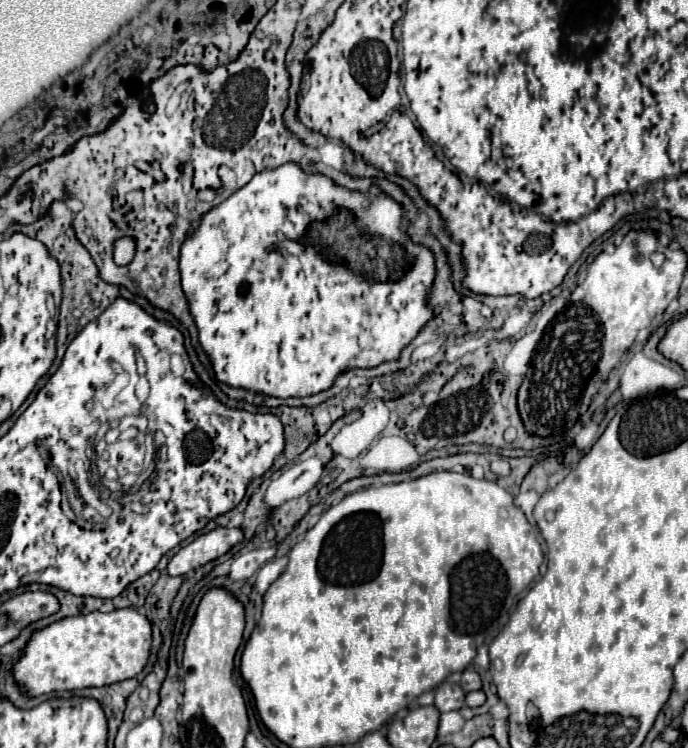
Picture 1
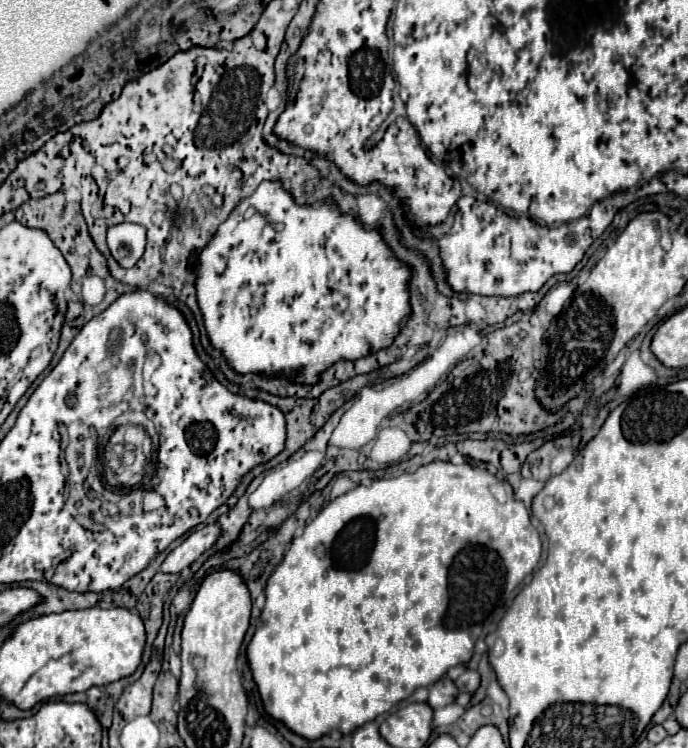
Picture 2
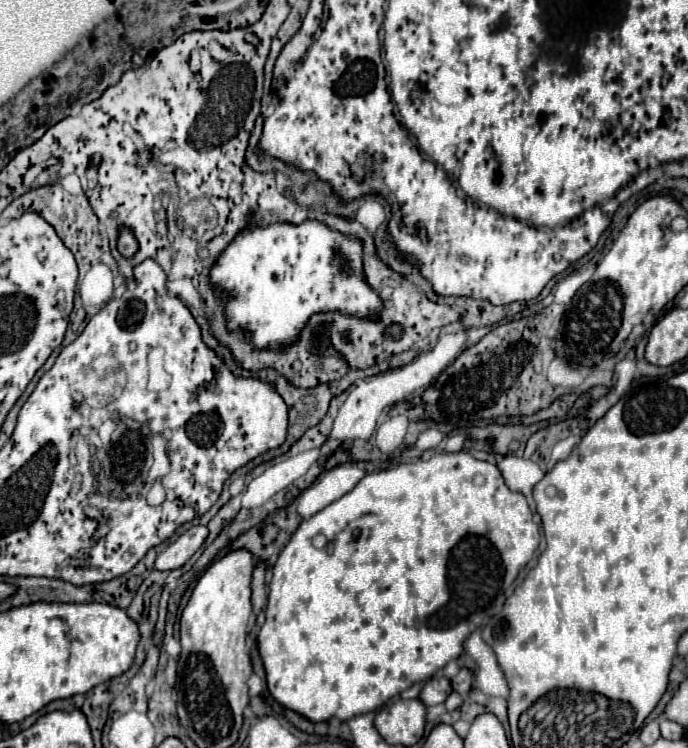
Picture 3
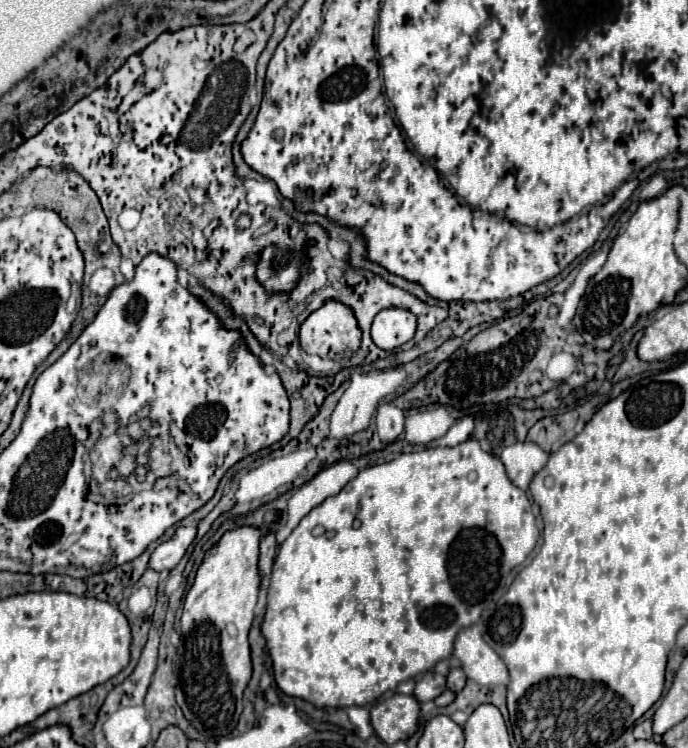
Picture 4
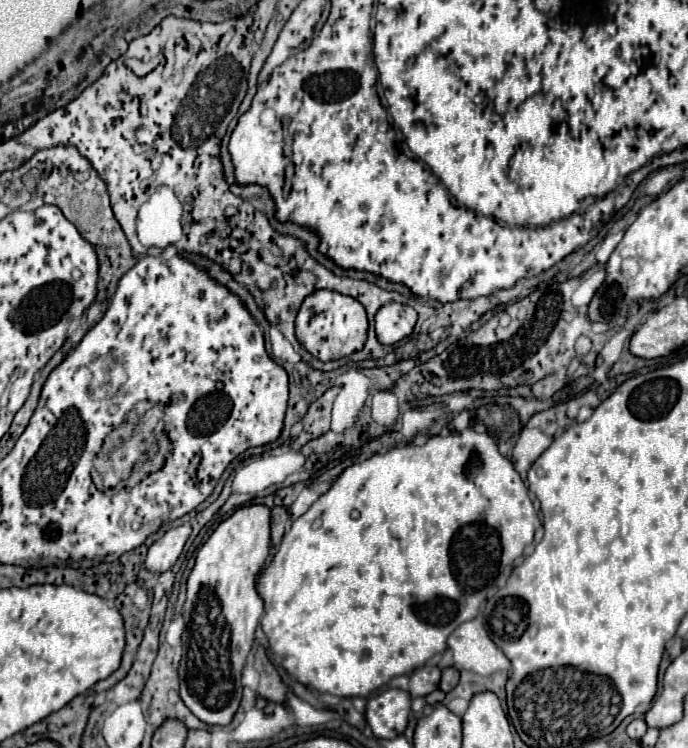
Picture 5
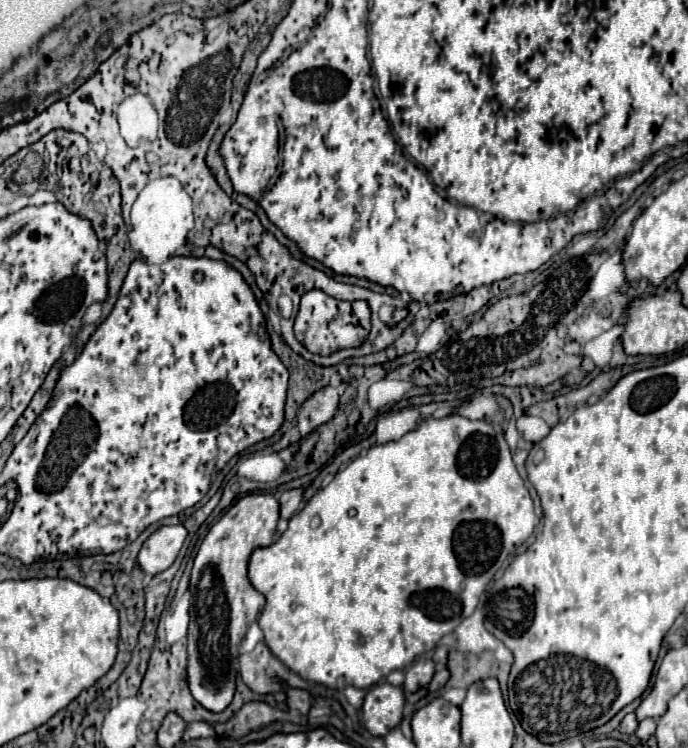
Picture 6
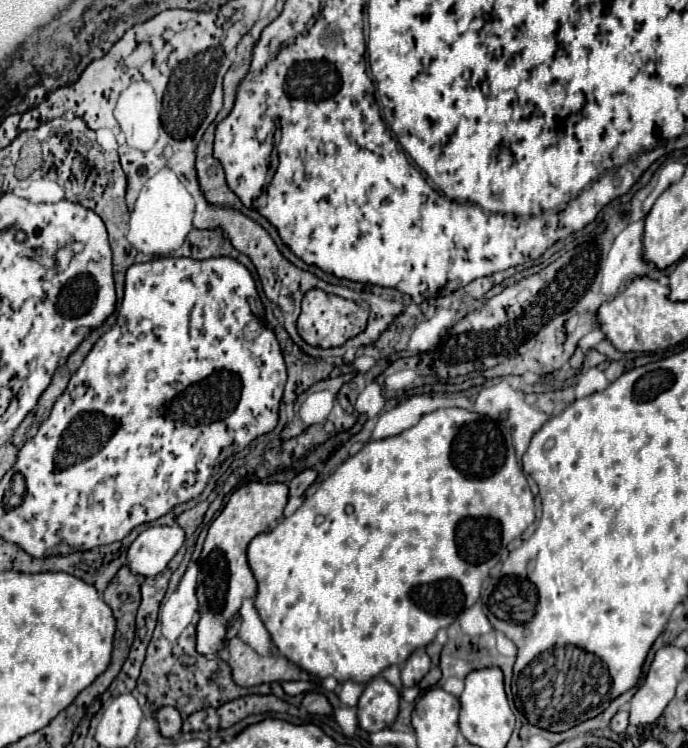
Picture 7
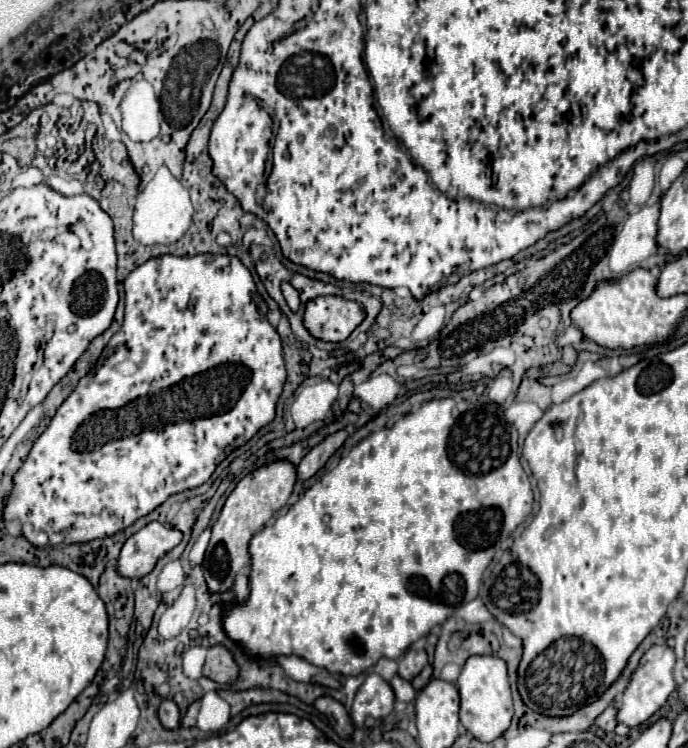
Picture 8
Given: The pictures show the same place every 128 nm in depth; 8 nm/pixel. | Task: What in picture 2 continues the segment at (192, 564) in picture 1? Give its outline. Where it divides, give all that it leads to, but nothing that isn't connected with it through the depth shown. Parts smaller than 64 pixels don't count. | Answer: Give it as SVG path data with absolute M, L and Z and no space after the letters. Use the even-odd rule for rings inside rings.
M208 524L202 530L194 530L180 546L176 546L162 564L162 572L178 574L188 568L194 560L198 560L208 548L216 544L222 530L218 524Z

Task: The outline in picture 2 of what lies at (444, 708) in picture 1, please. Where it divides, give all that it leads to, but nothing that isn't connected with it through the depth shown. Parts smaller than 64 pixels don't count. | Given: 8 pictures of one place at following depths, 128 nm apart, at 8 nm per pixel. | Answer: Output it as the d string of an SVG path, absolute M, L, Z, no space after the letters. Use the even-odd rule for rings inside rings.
M444 676L440 678L438 682L434 682L430 686L430 698L428 698L428 704L438 710L438 708L444 708L448 704L454 704L456 702L456 696L458 696L458 688L454 686L454 682Z

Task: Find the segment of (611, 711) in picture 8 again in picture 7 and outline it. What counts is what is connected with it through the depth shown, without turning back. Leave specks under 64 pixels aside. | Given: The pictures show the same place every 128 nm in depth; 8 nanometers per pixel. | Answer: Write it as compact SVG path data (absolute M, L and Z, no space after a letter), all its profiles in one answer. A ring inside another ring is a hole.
M620 710L620 712L612 718L610 728L612 728L614 732L624 732L624 730L628 728L628 710Z

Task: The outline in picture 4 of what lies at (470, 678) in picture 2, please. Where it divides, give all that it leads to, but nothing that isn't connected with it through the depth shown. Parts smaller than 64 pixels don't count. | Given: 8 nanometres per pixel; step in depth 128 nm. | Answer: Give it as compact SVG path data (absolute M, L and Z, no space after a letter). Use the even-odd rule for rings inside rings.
M452 668L448 678L446 678L446 686L452 690L452 692L460 692L464 686L466 686L466 674L462 672L462 668Z

